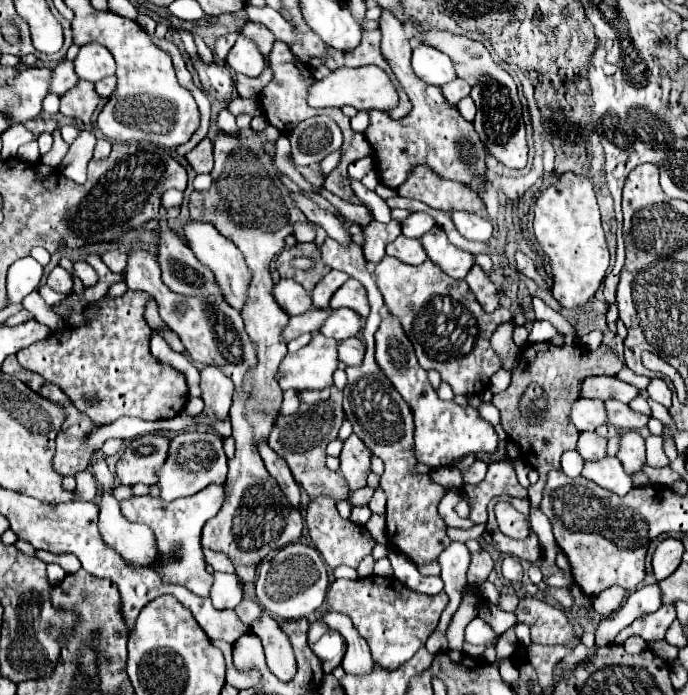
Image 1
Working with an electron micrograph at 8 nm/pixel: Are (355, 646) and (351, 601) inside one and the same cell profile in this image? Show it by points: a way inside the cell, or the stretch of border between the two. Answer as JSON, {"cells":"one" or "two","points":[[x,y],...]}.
{"cells":"two","points":[[324,610],[335,613],[339,612],[350,617],[351,623],[358,631],[358,634],[368,643],[375,665]]}

